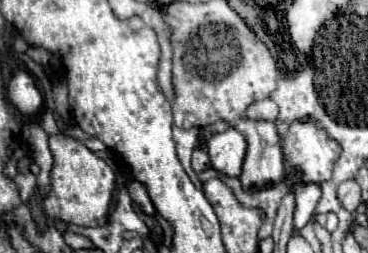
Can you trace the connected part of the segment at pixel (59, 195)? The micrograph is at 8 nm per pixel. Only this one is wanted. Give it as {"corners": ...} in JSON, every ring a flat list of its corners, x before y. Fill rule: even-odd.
{"corners":[[55,134,49,136,49,148,53,152,53,170,51,170,51,194,43,200,43,208,49,218,61,218,63,222,77,224,77,226,99,226,105,222,109,208,111,208,111,198,113,198,113,188,115,188,115,178,113,170,95,156,83,142,65,136,65,134]]}

